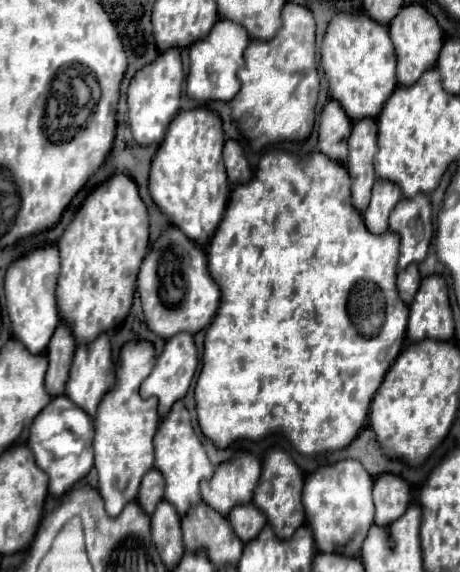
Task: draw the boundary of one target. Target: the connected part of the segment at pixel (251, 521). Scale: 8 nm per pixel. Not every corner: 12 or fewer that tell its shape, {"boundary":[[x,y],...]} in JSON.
{"boundary":[[251,502],[229,512],[235,534],[253,540],[267,518]]}

